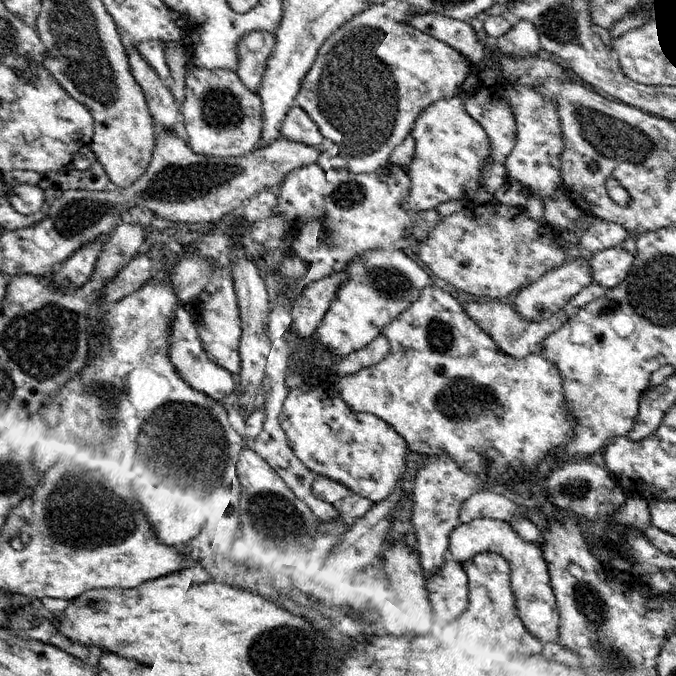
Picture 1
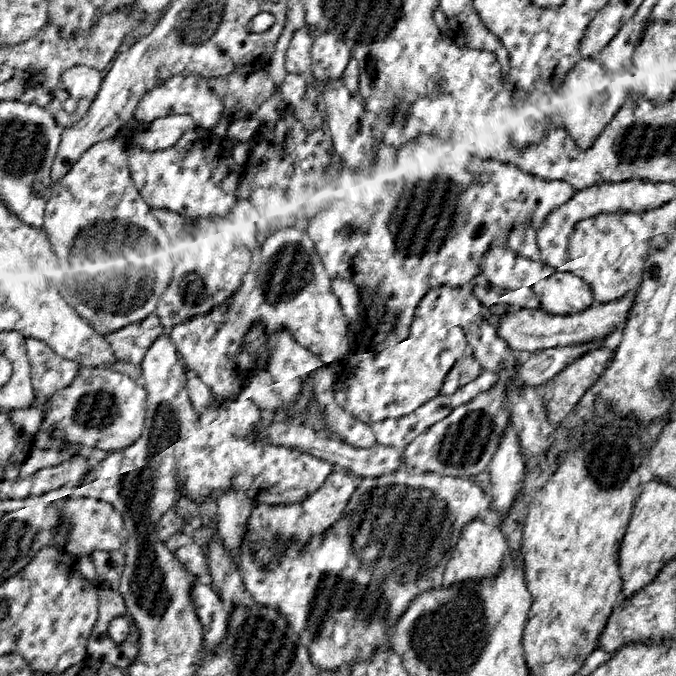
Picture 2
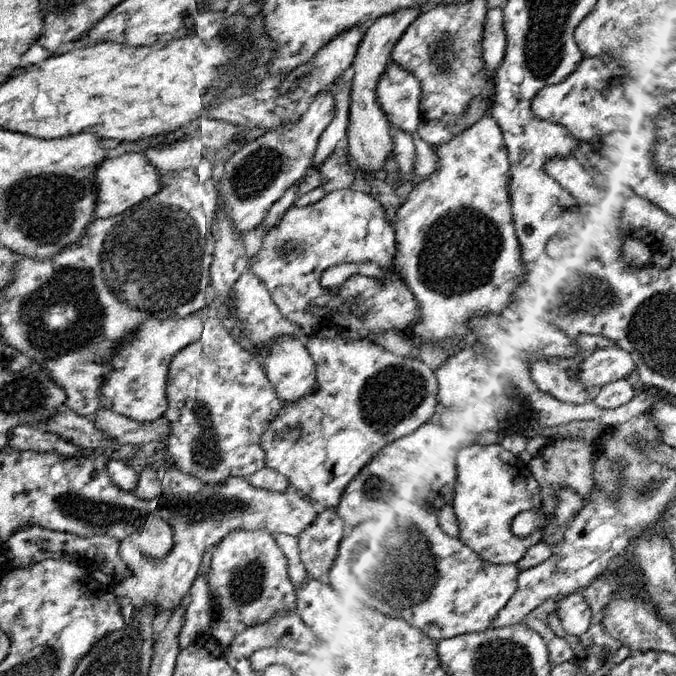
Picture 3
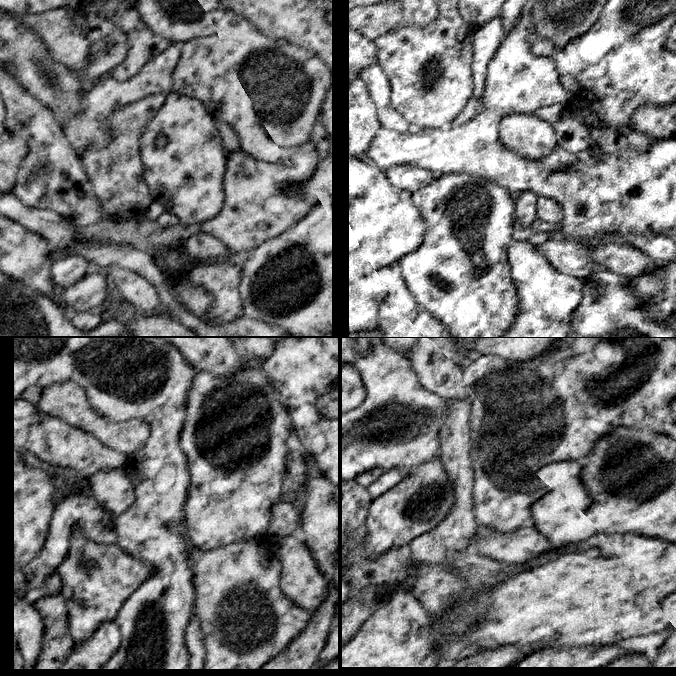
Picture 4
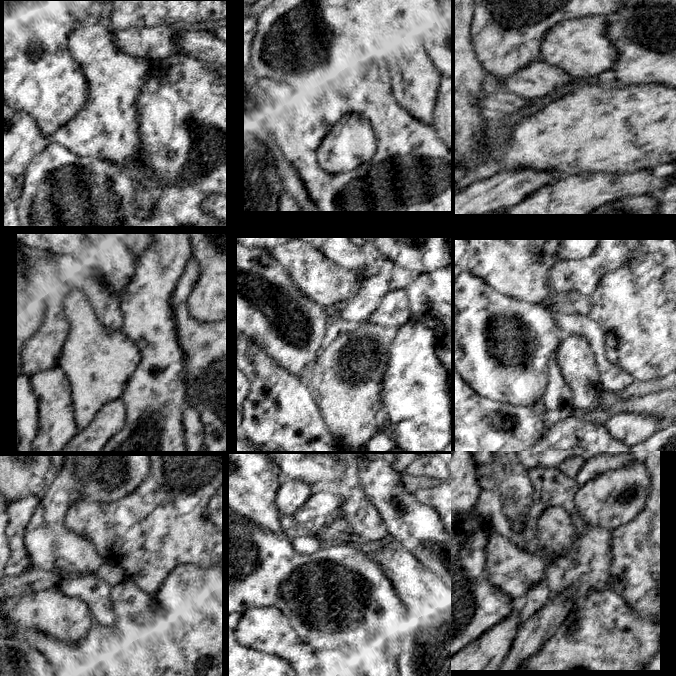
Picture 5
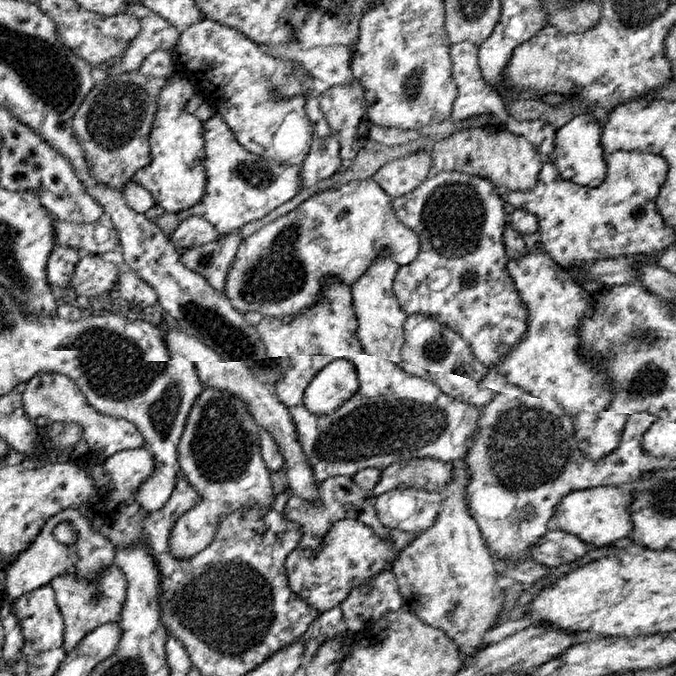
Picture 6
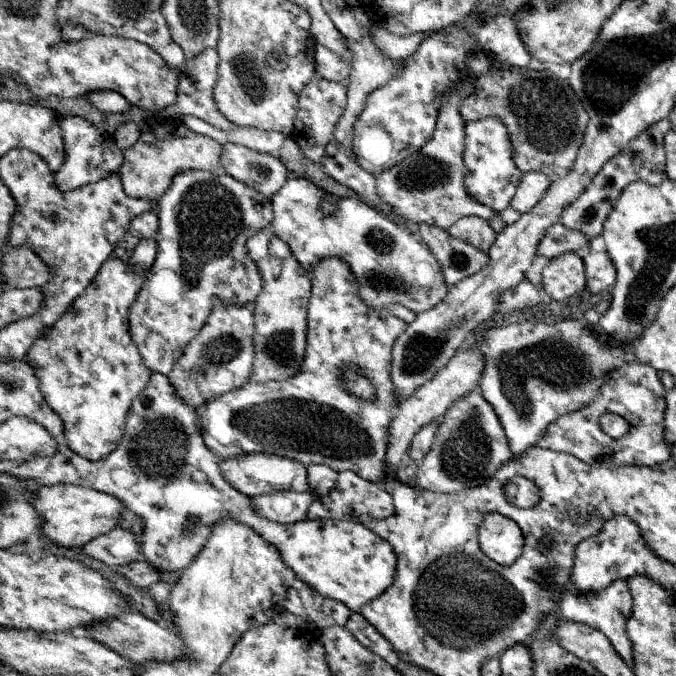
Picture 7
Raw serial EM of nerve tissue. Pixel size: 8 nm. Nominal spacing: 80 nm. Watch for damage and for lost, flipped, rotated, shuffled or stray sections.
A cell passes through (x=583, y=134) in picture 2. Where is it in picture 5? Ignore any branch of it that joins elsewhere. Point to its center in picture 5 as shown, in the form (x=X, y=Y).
(x=99, y=362)

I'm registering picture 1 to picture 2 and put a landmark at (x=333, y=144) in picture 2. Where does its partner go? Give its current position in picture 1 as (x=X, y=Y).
(x=517, y=291)

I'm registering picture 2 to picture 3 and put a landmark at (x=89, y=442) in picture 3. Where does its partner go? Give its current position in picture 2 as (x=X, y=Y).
(x=218, y=586)

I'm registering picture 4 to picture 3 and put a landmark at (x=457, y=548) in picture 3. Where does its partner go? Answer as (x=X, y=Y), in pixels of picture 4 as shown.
(x=226, y=117)

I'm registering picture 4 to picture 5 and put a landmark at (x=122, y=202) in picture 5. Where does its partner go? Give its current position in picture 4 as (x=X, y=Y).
(x=558, y=412)

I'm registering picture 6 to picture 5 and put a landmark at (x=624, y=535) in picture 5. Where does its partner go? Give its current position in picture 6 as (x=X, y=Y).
(x=420, y=547)

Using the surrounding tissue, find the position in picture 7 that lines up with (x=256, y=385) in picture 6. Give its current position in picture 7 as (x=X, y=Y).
(x=431, y=384)

